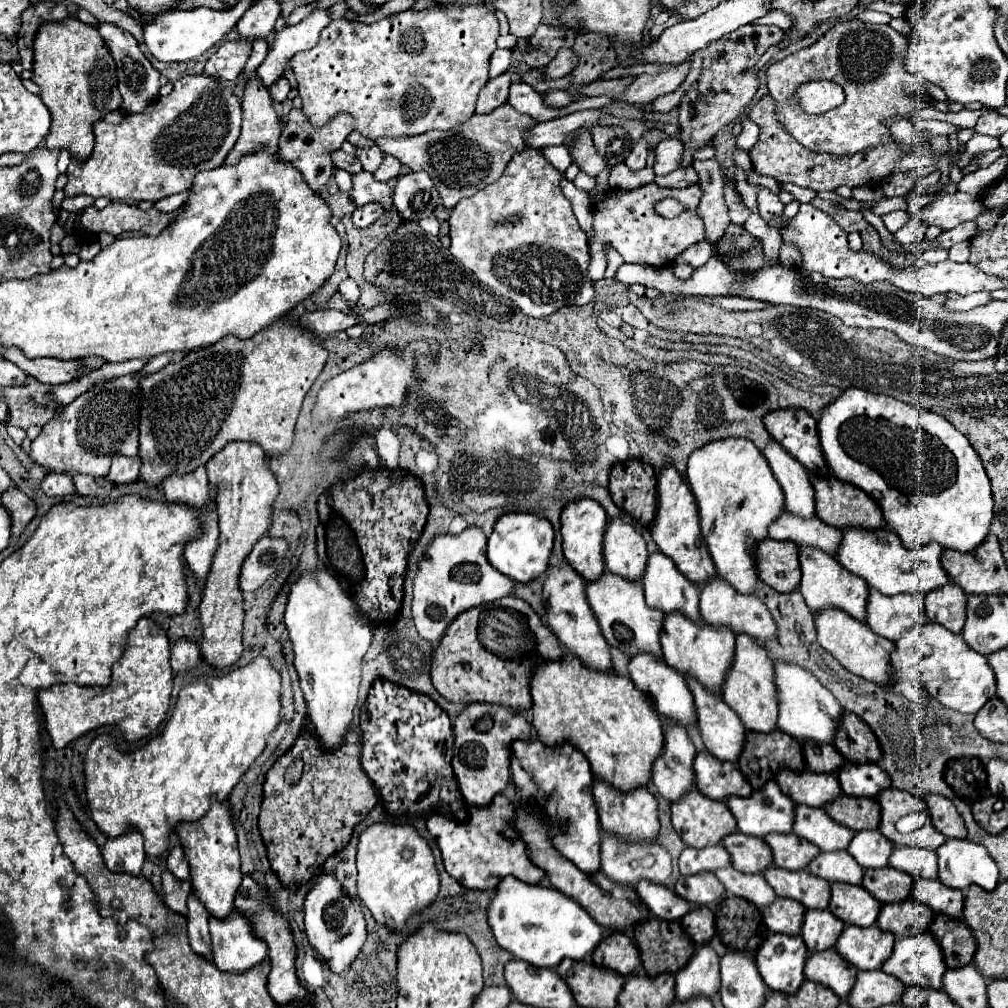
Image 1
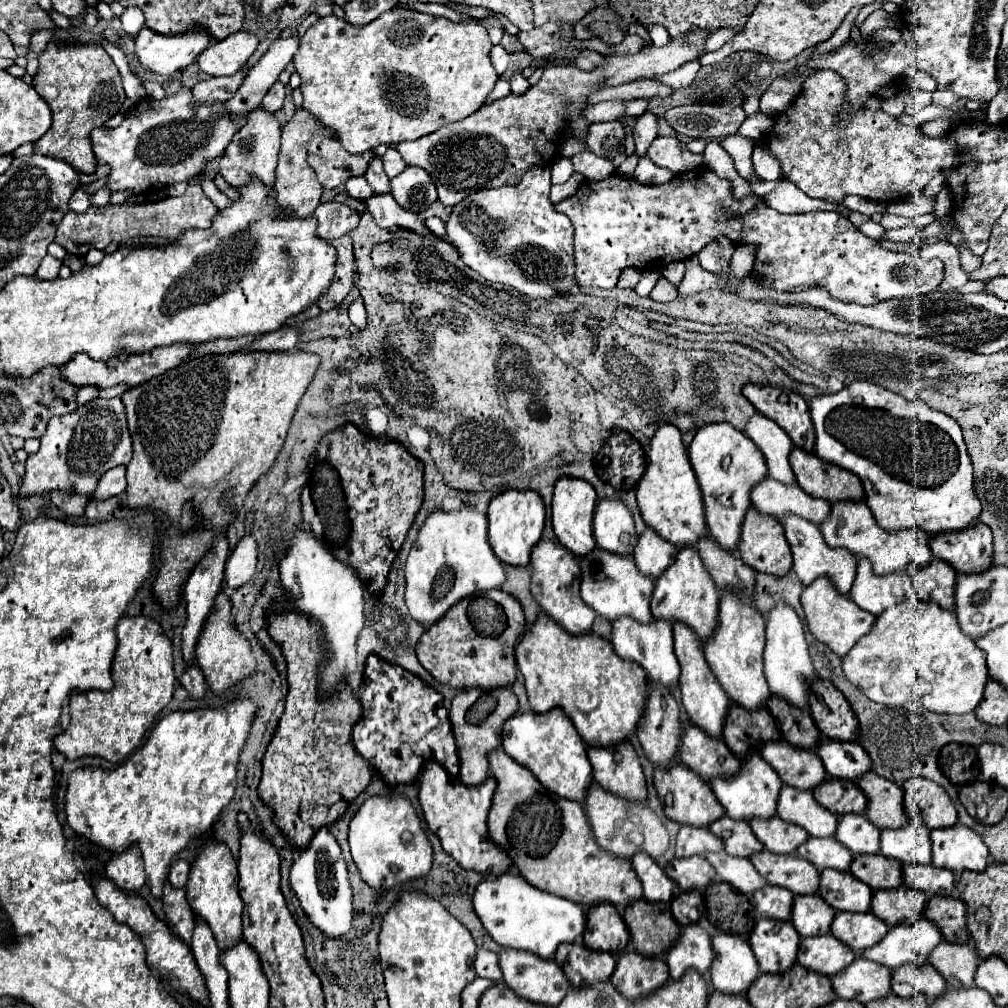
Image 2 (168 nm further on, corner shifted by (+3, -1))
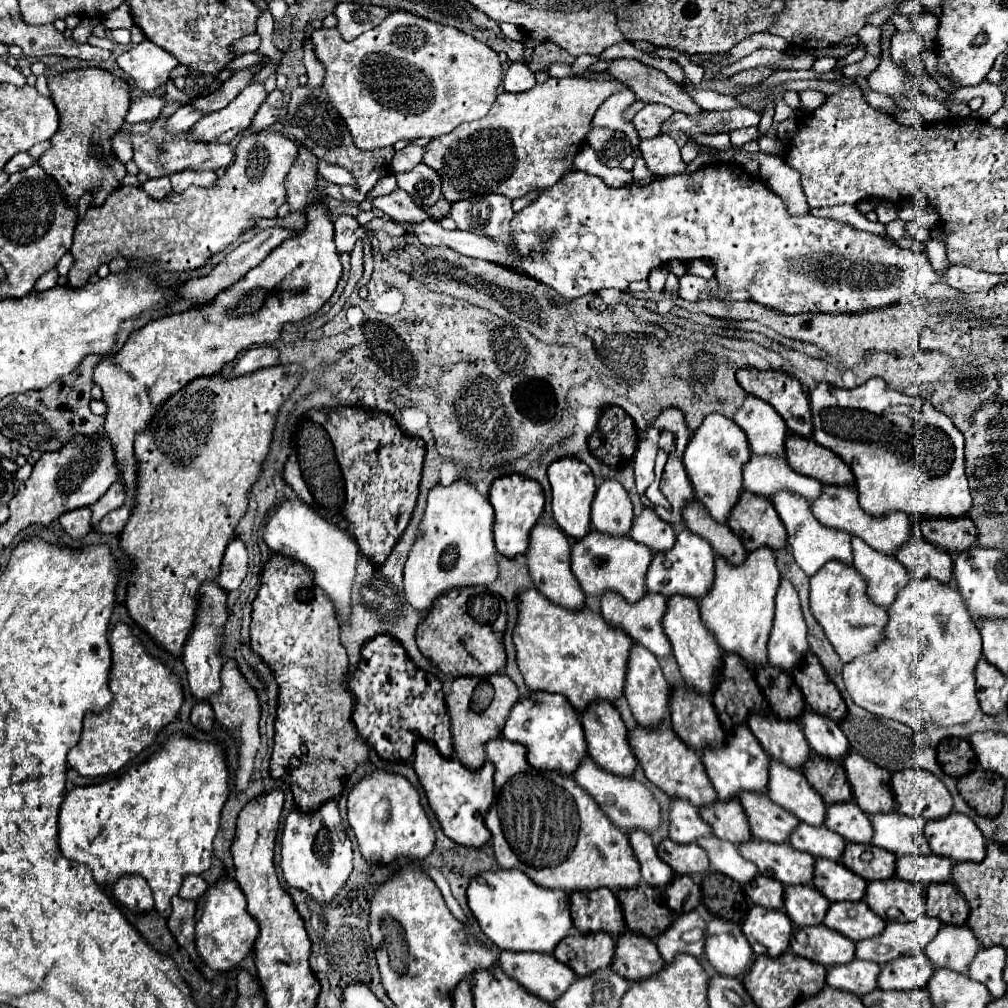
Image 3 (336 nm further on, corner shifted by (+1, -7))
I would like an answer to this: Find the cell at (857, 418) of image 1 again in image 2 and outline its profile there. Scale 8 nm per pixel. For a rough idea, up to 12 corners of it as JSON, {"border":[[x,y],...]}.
{"border":[[858,380],[814,396],[816,456],[884,530],[978,520],[960,426]]}

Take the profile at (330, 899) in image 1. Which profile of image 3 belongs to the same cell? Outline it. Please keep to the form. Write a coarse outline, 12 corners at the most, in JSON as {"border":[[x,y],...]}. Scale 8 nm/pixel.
{"border":[[336,800],[292,810],[288,886],[330,904],[352,872]]}

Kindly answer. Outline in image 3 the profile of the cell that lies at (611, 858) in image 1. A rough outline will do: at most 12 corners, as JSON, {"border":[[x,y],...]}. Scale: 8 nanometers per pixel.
{"border":[[586,758],[574,780],[630,834],[660,828],[660,806],[634,778]]}

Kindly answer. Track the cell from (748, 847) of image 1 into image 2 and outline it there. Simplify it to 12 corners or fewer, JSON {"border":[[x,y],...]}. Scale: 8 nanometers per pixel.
{"border":[[728,816],[708,830],[732,856],[748,858],[764,848],[746,820]]}

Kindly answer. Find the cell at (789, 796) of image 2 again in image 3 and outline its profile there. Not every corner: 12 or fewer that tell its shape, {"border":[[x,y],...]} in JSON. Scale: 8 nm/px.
{"border":[[770,762],[768,798],[810,826],[826,804],[800,770]]}

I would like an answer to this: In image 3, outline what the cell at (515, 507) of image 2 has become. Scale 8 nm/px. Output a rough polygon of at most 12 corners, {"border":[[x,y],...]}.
{"border":[[518,474],[490,488],[496,550],[526,554],[544,512],[540,484]]}

